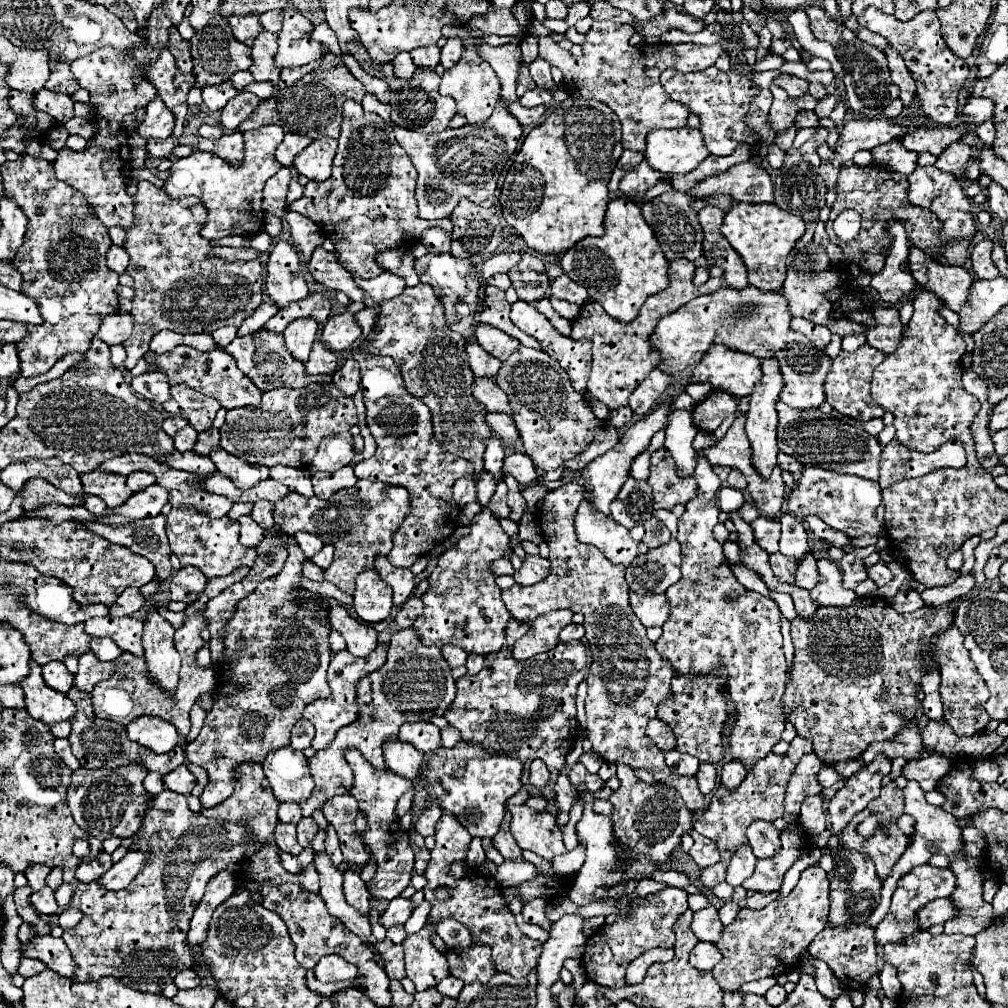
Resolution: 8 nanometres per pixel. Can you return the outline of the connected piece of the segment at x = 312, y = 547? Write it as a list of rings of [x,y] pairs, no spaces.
[[[295,533],[295,539],[297,539],[297,543],[299,543],[306,558],[313,557],[321,550],[321,545],[323,547],[323,543],[317,539],[316,535],[309,535],[309,533]]]

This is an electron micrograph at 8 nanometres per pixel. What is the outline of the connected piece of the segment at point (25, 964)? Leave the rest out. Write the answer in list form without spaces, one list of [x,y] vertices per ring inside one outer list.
[[[23,957],[17,971],[23,977],[33,977],[33,975],[45,971],[45,969],[47,969],[47,965],[43,965],[43,961],[37,961],[37,959],[31,959],[31,957]]]

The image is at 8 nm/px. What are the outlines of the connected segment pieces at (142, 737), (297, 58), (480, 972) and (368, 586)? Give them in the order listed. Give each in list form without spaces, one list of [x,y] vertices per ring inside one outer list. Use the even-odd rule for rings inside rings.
[[[137,717],[127,725],[127,735],[155,753],[169,753],[177,745],[177,729],[159,717]]]
[[[283,9],[283,29],[279,31],[279,49],[275,67],[301,67],[323,55],[323,47],[309,39],[313,25],[297,9]]]
[[[475,943],[467,949],[451,949],[447,953],[447,961],[451,975],[465,983],[487,983],[497,971],[493,965],[491,947],[483,943]]]
[[[367,569],[359,573],[357,587],[353,595],[355,613],[365,623],[379,623],[391,613],[391,587],[379,577],[375,569]]]

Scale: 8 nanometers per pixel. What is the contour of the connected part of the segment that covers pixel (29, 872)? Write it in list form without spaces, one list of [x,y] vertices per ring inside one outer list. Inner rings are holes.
[[[29,865],[25,869],[25,877],[29,879],[29,885],[33,891],[39,891],[45,885],[45,877],[51,869],[47,869],[47,865]]]

